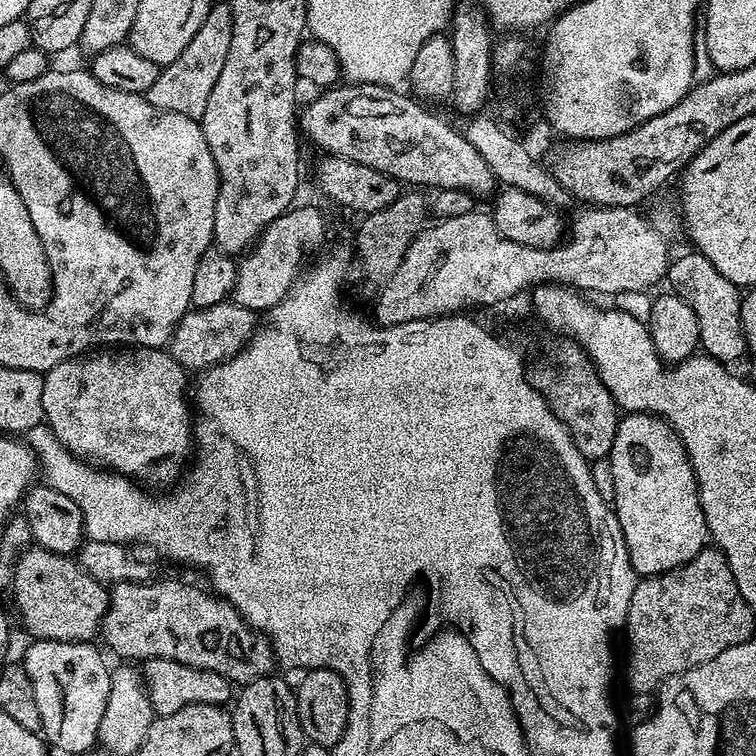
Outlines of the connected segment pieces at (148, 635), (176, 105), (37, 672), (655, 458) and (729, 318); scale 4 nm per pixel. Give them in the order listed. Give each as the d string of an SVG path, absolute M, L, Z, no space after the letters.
M184 580L154 583L122 581L111 585L108 609L98 633L109 653L121 656L119 659L124 662L170 658L170 662L182 662L182 666L214 670L214 674L222 674L236 686L273 671L271 644L240 617L234 606Z
M213 3L212 9L206 14L206 22L202 22L202 26L198 26L198 34L194 34L194 38L190 38L186 50L182 54L178 54L178 58L174 58L174 62L163 65L158 78L154 78L154 86L150 86L150 90L146 93L150 106L174 114L186 114L191 120L200 121L202 114L206 114L206 102L210 98L210 93L213 92L218 78L222 75L222 65L226 63L226 53L230 50L232 35L234 35L234 22L232 21L231 3Z
M33 639L24 652L22 667L34 685L34 699L38 702L38 714L42 714L40 732L53 749L60 752L88 752L98 744L98 726L106 710L106 698L110 698L110 664L104 661L105 653L95 643L58 642L57 640Z
M650 412L621 415L614 446L607 459L610 470L614 470L614 511L637 577L657 576L693 560L709 543L710 537L702 514L696 475L676 431L666 420Z
M688 250L685 256L678 256L668 265L666 284L672 287L669 289L675 295L682 298L682 302L686 302L686 306L690 306L690 310L694 310L694 318L698 318L698 334L703 355L712 356L725 366L731 365L731 360L738 359L746 352L744 335L742 334L742 314L740 313L741 289L734 282L730 282L730 278L718 274L718 270L714 270L710 258L706 258L701 252Z

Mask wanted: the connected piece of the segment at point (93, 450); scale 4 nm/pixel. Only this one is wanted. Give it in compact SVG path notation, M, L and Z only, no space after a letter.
M135 346L89 350L83 356L58 362L58 366L43 373L44 420L62 446L76 456L107 466L111 471L119 472L149 489L164 490L181 479L194 448L190 380L184 376L187 376L186 369L166 350Z

